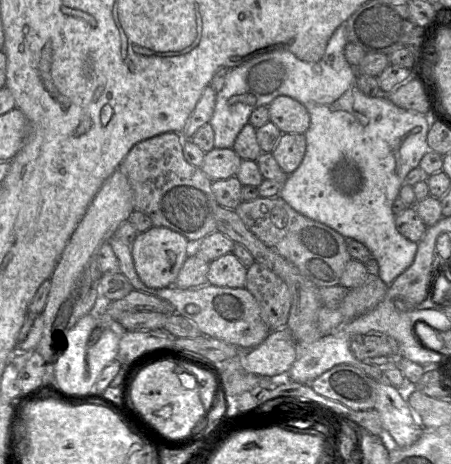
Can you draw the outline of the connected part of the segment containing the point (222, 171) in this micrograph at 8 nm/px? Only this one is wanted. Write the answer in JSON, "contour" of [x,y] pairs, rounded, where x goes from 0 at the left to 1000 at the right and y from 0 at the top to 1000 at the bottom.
{"contour":[[[479,319],[455,330],[446,364],[470,388],[523,379],[537,343],[514,319]]]}

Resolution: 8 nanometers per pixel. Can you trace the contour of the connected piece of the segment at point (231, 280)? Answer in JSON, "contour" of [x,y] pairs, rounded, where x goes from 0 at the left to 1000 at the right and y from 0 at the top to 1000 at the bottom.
{"contour":[[[512,543],[463,567],[461,612],[483,619],[543,621],[548,575]]]}

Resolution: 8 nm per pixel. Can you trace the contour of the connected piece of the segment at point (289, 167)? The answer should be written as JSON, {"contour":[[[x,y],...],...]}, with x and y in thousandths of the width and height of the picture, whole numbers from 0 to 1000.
{"contour":[[[625,287],[601,328],[621,362],[643,377],[667,353],[678,328],[678,295],[667,287]]]}

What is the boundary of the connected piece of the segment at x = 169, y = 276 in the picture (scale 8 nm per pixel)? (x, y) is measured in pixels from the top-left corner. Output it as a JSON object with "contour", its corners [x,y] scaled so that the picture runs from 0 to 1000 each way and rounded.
{"contour":[[[346,487],[308,502],[290,526],[299,582],[310,603],[337,623],[384,616],[424,539],[426,524],[412,511],[375,491]]]}

